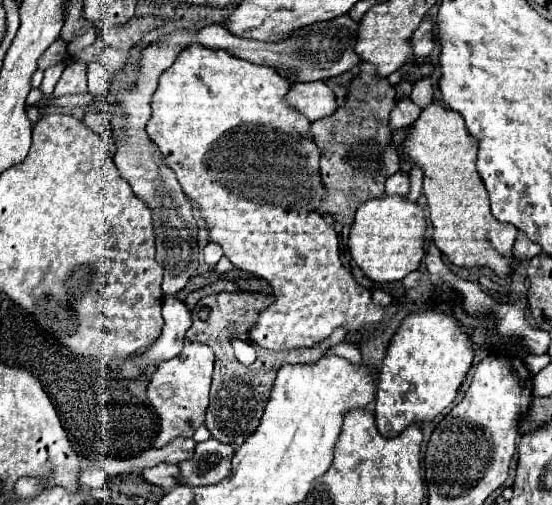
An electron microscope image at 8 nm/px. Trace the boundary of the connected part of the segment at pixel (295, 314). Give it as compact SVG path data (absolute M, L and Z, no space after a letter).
M192 42L190 46L186 46L176 62L160 76L160 84L158 90L152 96L152 116L146 124L148 136L150 140L158 146L160 154L162 154L162 162L174 170L184 194L188 196L188 200L192 200L196 204L196 208L200 210L200 216L204 220L204 228L208 230L206 242L216 242L222 246L224 256L234 264L236 270L254 274L262 280L266 280L272 286L274 292L274 302L268 304L260 314L256 324L248 330L248 336L254 344L268 348L268 350L292 350L292 348L312 348L316 344L320 344L322 340L326 340L336 328L346 328L350 334L360 332L360 330L370 330L374 326L378 326L384 316L386 310L382 306L376 306L372 302L372 292L364 286L360 286L354 276L342 266L340 262L340 252L338 252L338 234L334 230L334 226L328 226L324 220L324 212L320 212L322 206L322 198L326 194L324 184L320 180L320 156L322 150L316 146L316 142L312 142L312 132L310 132L310 120L306 120L300 112L296 112L284 98L290 92L292 82L288 82L288 78L280 76L280 72L274 66L266 66L266 64L252 64L248 60L240 60L236 56L232 56L226 50L212 50L202 46L200 42Z

